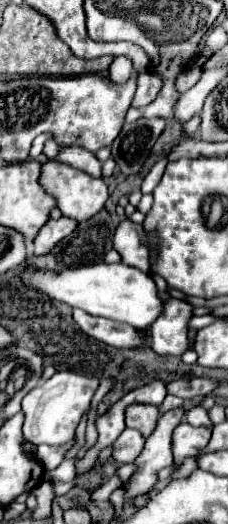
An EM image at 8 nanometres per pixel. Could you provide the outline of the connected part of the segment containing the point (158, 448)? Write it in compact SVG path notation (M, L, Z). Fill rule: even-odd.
M181 407L171 409L165 415L161 415L157 429L145 441L143 451L133 461L135 471L129 477L129 483L125 485L125 501L133 501L135 497L149 495L155 489L155 483L159 481L157 473L173 463L171 433L181 423L183 415L185 413L181 413Z

